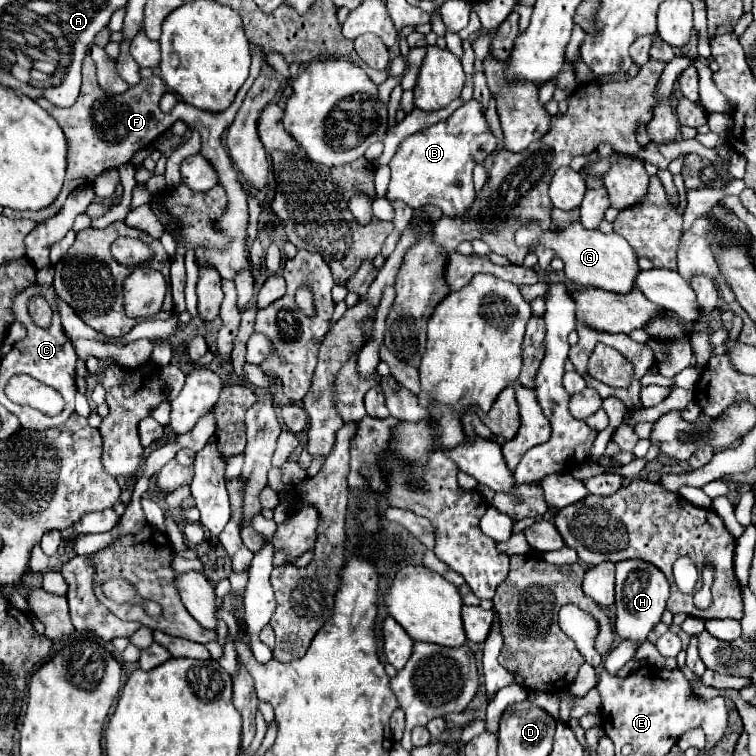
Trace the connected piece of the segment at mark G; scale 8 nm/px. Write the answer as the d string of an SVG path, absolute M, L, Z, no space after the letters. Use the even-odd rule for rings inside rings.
M525 221L515 233L515 243L527 247L529 251L535 251L537 247L555 251L555 257L565 263L563 273L567 275L567 279L583 287L599 287L613 293L629 293L633 289L633 279L639 273L637 257L623 237L619 237L617 233L605 235L601 231L589 231L579 221L573 221L559 231L543 231L539 221Z

